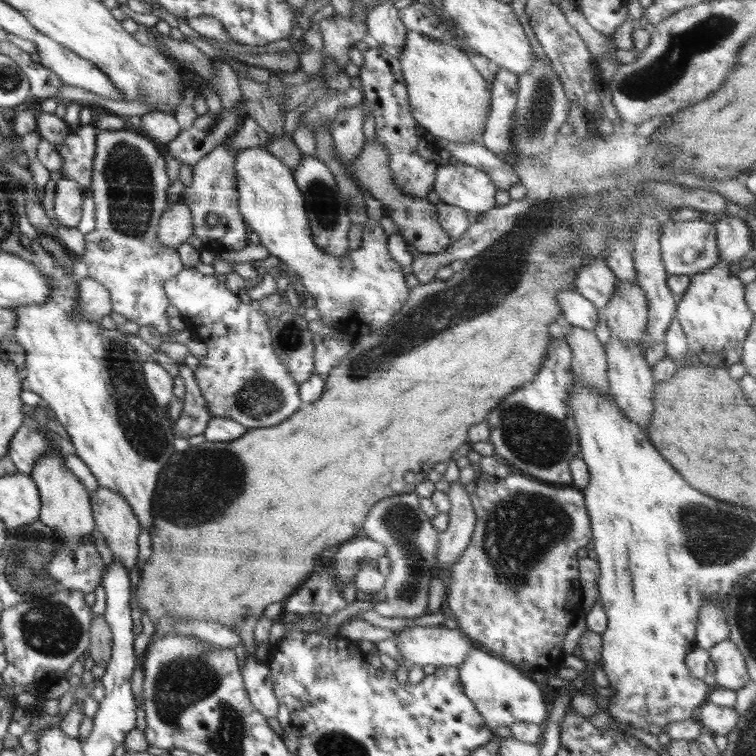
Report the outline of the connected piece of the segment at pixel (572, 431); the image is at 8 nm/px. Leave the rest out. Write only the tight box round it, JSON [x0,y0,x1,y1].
[486,337,580,486]

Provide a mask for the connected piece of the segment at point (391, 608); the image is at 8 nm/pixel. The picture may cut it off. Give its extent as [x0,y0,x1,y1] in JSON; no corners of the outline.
[326,492,438,635]

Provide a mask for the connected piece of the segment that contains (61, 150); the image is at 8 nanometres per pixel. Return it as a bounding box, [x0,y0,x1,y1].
[56,123,98,198]

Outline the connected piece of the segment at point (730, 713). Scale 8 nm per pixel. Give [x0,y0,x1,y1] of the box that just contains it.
[696,702,738,736]

